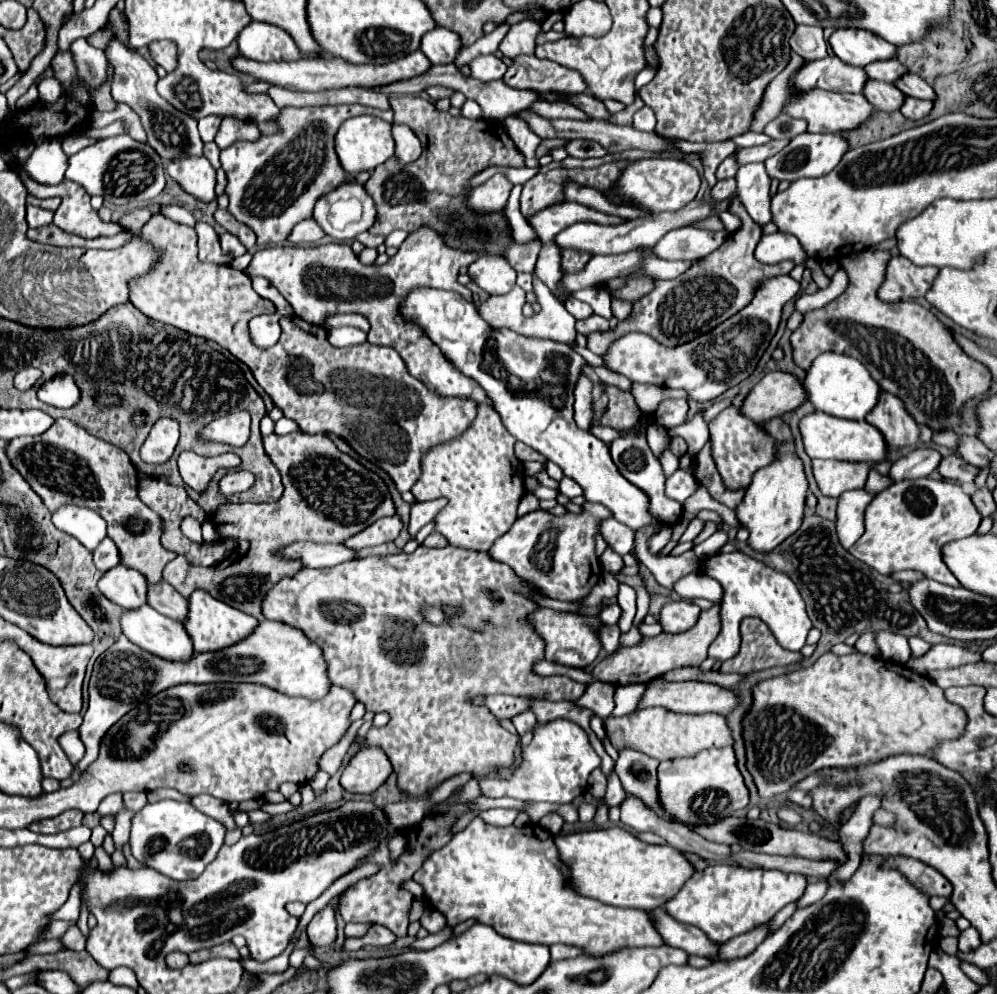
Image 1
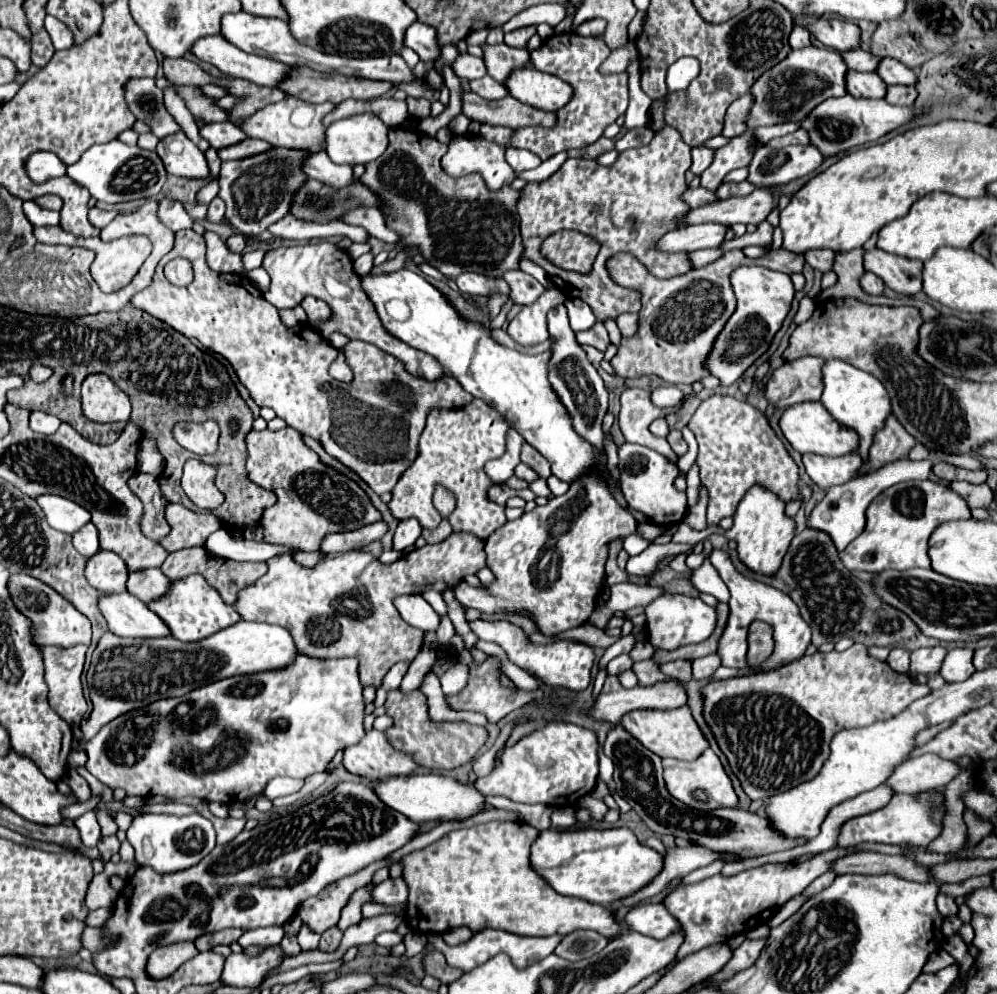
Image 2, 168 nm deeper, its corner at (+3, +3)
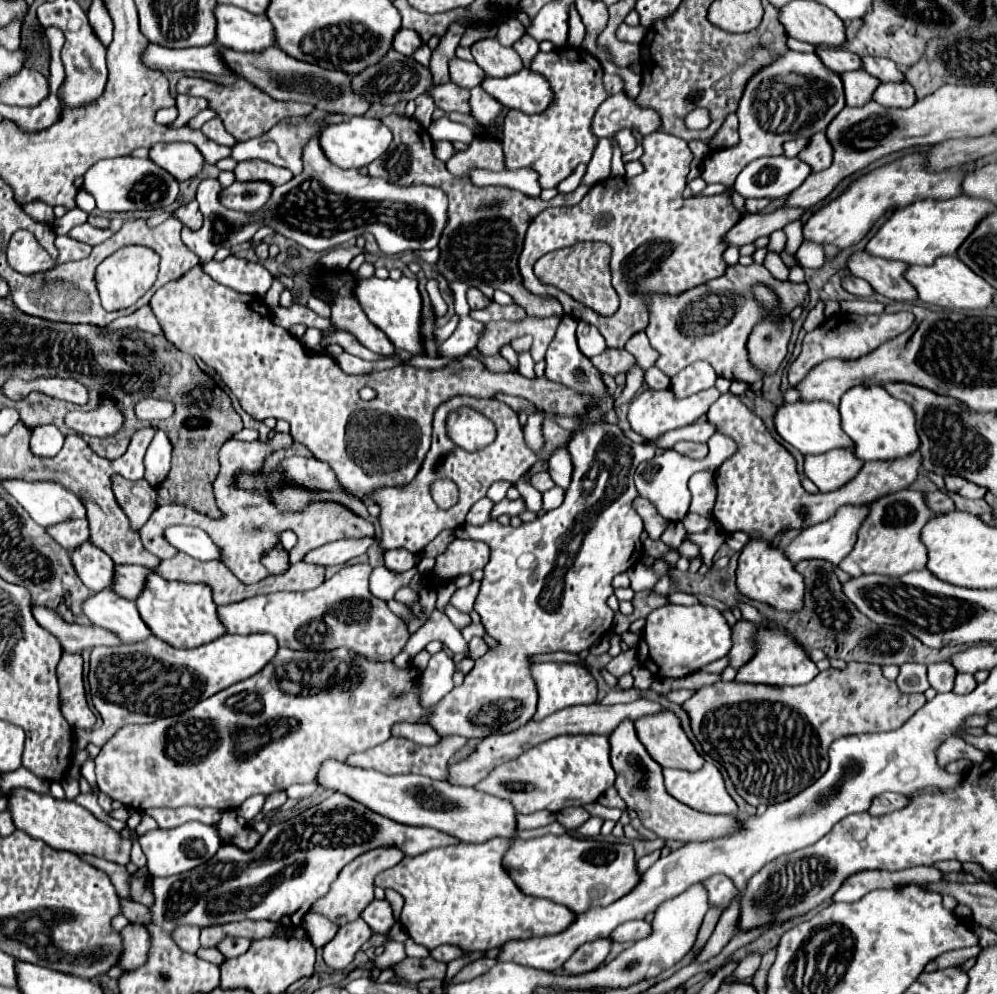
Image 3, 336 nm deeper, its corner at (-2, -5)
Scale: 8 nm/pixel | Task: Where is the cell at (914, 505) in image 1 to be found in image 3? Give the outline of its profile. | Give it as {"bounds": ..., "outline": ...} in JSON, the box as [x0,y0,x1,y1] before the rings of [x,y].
{"bounds":[838,489,934,577],"outline":[[[902,489],[898,493],[878,499],[874,505],[870,505],[870,513],[858,529],[852,551],[840,561],[838,567],[852,577],[860,577],[868,573],[898,577],[910,571],[924,569],[928,557],[926,557],[926,547],[920,541],[920,531],[922,525],[926,525],[926,521],[932,515],[934,513],[926,507],[924,493],[920,491]]]}

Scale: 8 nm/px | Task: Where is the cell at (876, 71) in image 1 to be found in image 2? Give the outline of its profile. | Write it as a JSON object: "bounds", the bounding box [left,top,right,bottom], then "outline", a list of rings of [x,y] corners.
{"bounds":[843,49,881,73],"outline":[[[855,49],[855,51],[843,53],[843,61],[845,61],[847,67],[853,69],[853,71],[873,73],[873,71],[877,71],[877,65],[881,63],[881,57],[869,53],[869,51],[863,51],[863,49]]]}

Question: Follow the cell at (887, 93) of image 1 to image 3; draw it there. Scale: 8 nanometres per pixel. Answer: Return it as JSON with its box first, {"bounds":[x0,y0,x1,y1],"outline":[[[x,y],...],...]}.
{"bounds":[840,69,878,107],"outline":[[[864,69],[850,71],[850,73],[842,73],[840,79],[844,83],[846,105],[848,107],[866,105],[872,99],[874,89],[878,87],[878,79],[876,77],[870,77],[870,73],[866,73]]]}

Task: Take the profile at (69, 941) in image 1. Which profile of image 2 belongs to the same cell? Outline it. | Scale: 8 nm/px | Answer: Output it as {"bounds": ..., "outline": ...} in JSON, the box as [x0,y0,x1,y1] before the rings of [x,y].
{"bounds":[81,927,103,953],"outline":[[[87,927],[81,935],[81,943],[85,949],[89,949],[91,953],[97,953],[103,949],[103,943],[101,943],[101,935],[103,931],[99,927]]]}

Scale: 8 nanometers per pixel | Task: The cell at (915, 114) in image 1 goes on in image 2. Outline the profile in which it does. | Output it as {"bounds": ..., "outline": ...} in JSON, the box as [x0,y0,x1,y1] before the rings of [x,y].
{"bounds":[885,85,917,107],"outline":[[[891,85],[887,87],[885,101],[891,105],[901,105],[901,107],[911,107],[917,99],[917,89],[915,87],[905,87],[905,85]]]}

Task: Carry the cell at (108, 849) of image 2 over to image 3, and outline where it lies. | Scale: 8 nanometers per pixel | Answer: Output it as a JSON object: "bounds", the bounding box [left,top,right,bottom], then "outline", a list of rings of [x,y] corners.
{"bounds":[10,789,132,865],"outline":[[[16,789],[10,793],[10,813],[12,813],[14,825],[20,831],[28,833],[34,839],[42,839],[54,849],[70,851],[76,855],[94,855],[118,865],[130,863],[132,841],[122,837],[104,821],[98,821],[90,811],[86,811],[84,807],[72,801],[66,801],[66,799],[58,801],[52,795],[38,795],[26,789]]]}

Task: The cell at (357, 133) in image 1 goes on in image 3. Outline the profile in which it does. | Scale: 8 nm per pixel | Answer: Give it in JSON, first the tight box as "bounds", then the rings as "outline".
{"bounds":[320,117,392,169],"outline":[[[350,117],[342,123],[326,127],[320,135],[322,151],[326,153],[328,161],[338,165],[340,169],[352,169],[352,167],[360,169],[360,167],[372,163],[374,159],[378,159],[388,149],[390,141],[392,141],[390,129],[382,121],[370,119],[370,117]]]}

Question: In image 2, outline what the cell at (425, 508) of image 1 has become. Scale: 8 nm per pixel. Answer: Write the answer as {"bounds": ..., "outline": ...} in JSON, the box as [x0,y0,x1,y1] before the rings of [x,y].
{"bounds":[393,519,421,551],"outline":[[[417,519],[399,521],[399,527],[397,527],[395,537],[393,537],[393,549],[395,551],[405,551],[405,549],[413,547],[413,543],[417,541],[419,535],[421,535],[421,525],[419,525]]]}

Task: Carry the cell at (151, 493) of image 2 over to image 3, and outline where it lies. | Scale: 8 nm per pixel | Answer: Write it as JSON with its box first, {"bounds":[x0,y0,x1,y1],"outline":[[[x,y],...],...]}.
{"bounds":[110,475,158,531],"outline":[[[120,475],[110,477],[112,481],[112,491],[126,513],[126,517],[132,523],[134,531],[140,531],[140,527],[148,521],[152,511],[158,507],[156,505],[156,491],[148,481],[128,481]]]}

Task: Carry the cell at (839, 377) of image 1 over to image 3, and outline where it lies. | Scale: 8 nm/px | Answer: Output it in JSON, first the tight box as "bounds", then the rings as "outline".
{"bounds":[840,387,918,461],"outline":[[[854,387],[840,401],[842,429],[854,441],[854,455],[862,461],[890,461],[918,451],[916,413],[910,405],[894,399],[884,387]]]}

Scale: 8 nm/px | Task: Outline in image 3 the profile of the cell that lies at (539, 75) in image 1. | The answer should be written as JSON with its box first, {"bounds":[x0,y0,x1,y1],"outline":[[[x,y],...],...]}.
{"bounds":[472,39,520,77],"outline":[[[480,39],[472,47],[474,61],[490,77],[508,77],[520,71],[520,57],[512,47],[500,45],[496,39]]]}

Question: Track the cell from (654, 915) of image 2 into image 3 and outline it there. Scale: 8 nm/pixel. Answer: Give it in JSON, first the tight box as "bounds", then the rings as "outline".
{"bounds":[610,919,650,943],"outline":[[[642,919],[642,921],[626,921],[626,923],[618,925],[618,929],[614,929],[614,933],[610,933],[610,939],[614,943],[622,943],[622,941],[634,943],[648,935],[650,935],[650,923],[646,923]]]}

